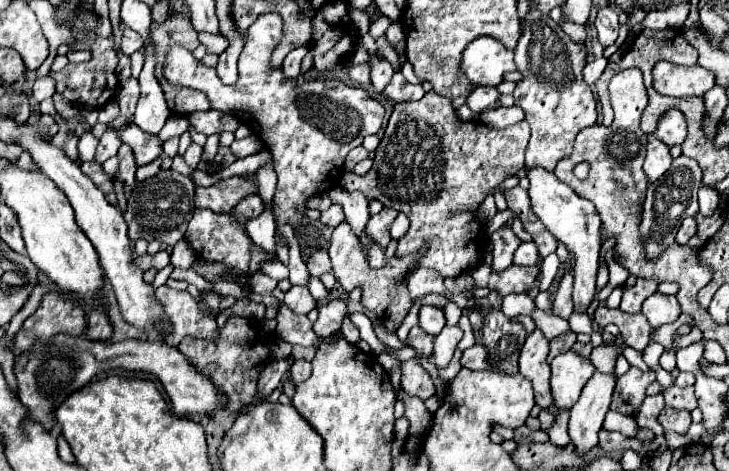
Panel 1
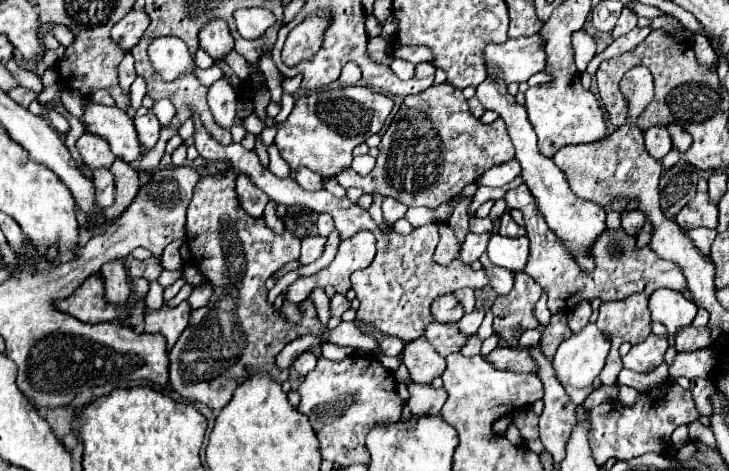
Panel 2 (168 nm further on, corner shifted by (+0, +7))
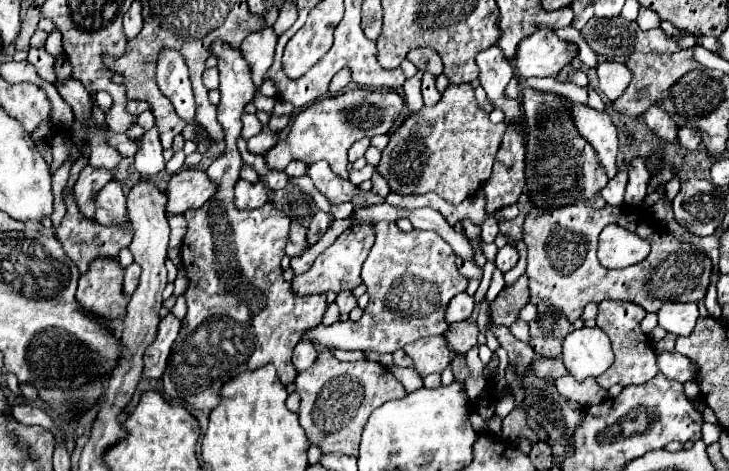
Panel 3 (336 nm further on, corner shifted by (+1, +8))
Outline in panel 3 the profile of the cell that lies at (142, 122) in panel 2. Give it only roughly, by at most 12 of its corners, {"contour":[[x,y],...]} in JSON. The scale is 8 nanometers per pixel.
{"contour":[[156,125],[138,137],[134,169],[142,177],[160,173],[162,157]]}

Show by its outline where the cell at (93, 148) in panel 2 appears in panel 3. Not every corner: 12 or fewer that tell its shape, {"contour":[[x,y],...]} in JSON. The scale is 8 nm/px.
{"contour":[[86,163],[74,185],[80,211],[92,217],[92,197],[112,181],[108,169]]}

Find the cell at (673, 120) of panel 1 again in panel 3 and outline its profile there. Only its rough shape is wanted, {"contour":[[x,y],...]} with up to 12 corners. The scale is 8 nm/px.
{"contour":[[688,127],[678,129],[678,145],[696,151],[700,133]]}

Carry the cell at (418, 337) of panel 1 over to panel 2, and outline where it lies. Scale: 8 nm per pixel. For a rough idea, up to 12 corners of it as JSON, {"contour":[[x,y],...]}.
{"contour":[[433,322],[425,338],[441,356],[459,352],[469,336],[455,324]]}

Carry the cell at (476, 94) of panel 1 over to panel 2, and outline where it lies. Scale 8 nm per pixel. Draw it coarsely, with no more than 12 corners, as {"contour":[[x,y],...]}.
{"contour":[[501,78],[477,86],[503,118],[521,178],[551,230],[581,268],[605,230],[605,210],[571,192],[539,152],[527,110]]}

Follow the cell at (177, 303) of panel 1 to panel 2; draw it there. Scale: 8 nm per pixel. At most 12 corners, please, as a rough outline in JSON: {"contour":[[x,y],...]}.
{"contour":[[191,306],[147,310],[145,332],[163,334],[171,350],[187,326]]}

